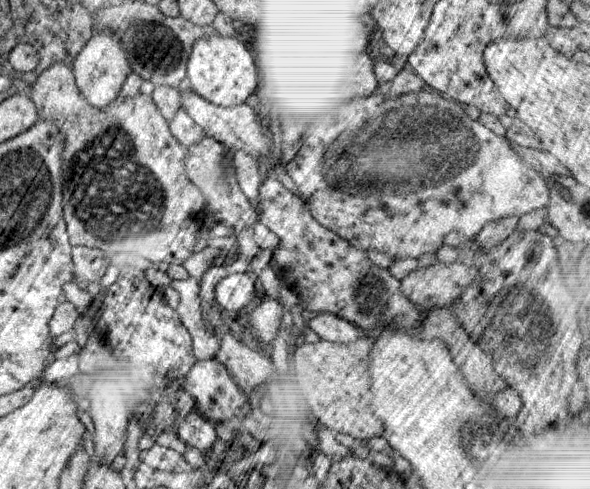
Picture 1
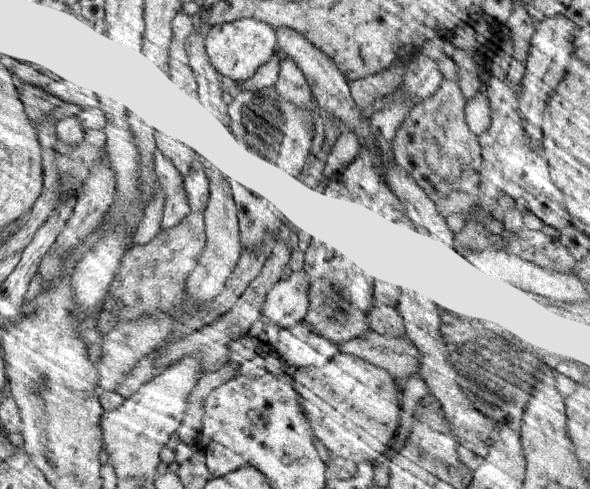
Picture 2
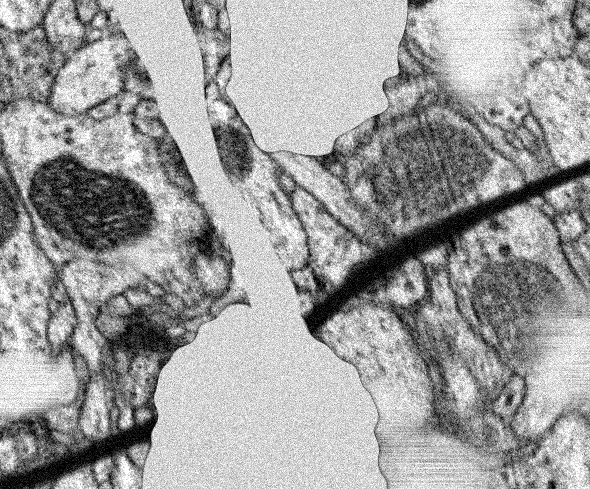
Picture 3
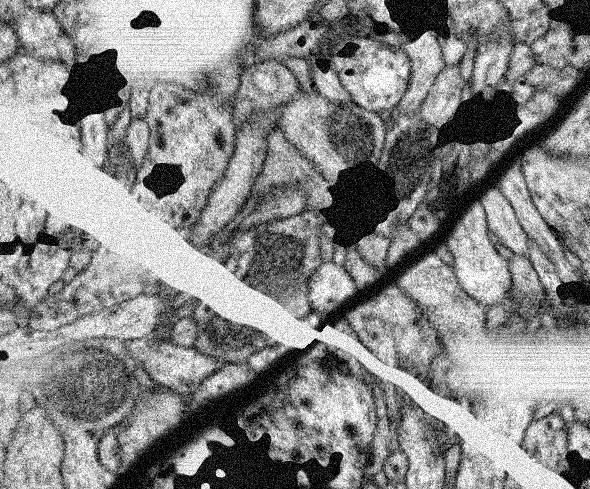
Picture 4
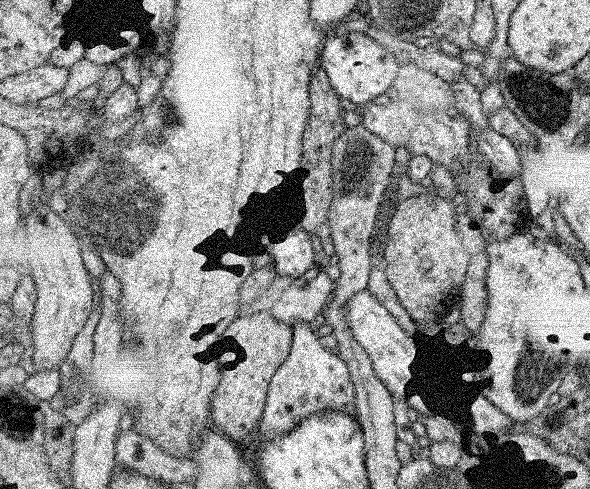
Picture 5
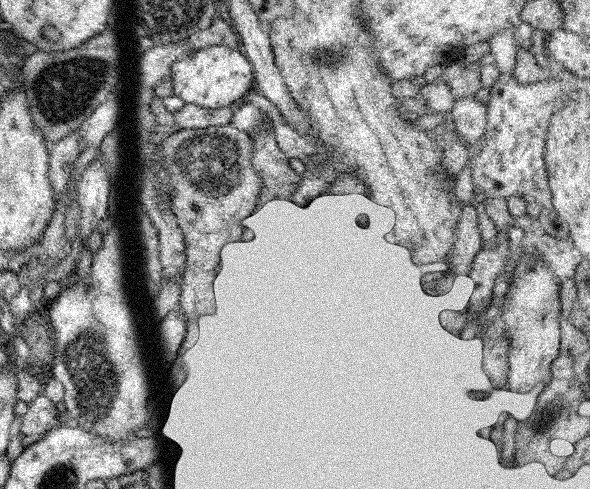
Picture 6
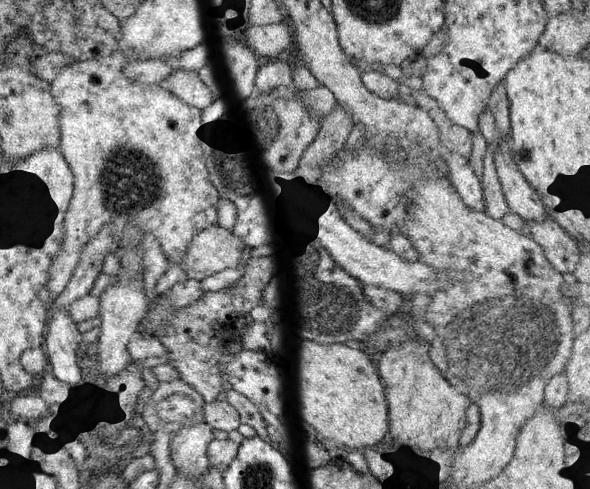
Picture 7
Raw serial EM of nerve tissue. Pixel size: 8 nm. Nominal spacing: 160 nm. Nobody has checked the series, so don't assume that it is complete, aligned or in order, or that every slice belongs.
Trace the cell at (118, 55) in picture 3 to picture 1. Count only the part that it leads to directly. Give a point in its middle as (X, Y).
(98, 72)

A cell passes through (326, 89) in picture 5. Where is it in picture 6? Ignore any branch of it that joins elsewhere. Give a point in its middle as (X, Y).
(279, 180)

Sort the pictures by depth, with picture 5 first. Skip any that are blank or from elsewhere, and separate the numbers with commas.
5, 6, 2, 4, 7, 3, 1

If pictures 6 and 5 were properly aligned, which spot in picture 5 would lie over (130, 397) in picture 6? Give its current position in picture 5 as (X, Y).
(498, 395)

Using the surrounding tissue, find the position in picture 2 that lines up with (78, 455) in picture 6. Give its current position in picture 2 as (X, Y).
(35, 487)

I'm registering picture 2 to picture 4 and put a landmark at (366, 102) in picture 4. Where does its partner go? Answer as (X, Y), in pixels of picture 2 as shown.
(250, 77)

